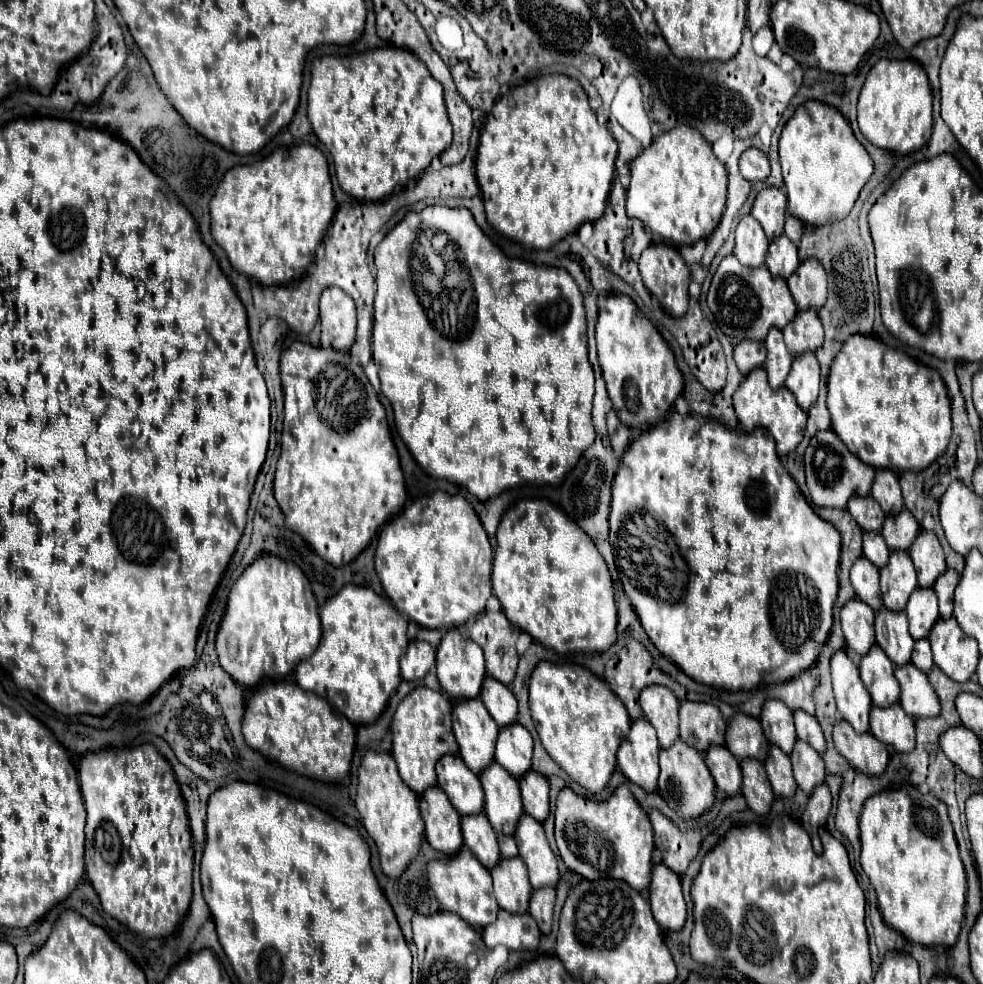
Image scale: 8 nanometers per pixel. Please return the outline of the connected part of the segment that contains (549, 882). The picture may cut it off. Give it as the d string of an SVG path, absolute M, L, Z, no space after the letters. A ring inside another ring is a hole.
M523 814L515 830L515 840L519 846L519 856L529 868L531 886L535 890L543 886L557 886L561 876L543 826L535 818Z

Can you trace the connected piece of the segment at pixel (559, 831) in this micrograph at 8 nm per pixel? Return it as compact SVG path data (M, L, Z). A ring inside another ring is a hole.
M625 784L607 802L593 802L563 788L555 808L555 842L567 868L587 880L617 878L639 892L651 882L653 826Z

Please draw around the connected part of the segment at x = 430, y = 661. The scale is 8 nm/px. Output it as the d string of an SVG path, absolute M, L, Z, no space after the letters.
M411 640L407 654L401 658L401 676L403 680L421 680L429 668L435 664L435 648L427 642Z

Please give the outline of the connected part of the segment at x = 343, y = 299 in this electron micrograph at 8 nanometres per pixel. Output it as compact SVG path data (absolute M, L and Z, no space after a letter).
M325 288L321 294L321 346L347 352L355 342L355 306L339 288Z

